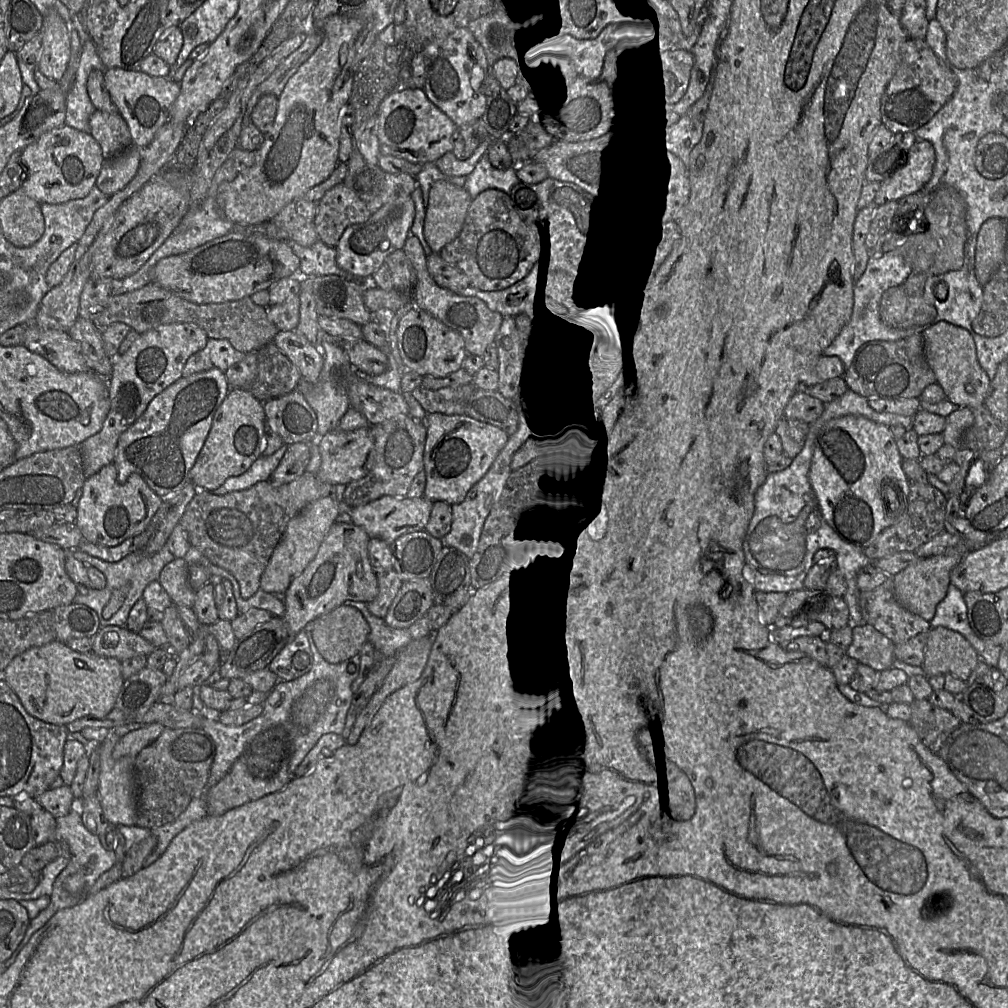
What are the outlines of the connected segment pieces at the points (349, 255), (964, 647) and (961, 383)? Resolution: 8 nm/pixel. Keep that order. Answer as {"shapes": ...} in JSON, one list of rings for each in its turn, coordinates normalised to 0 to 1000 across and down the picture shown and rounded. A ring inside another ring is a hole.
{"shapes":[[[[396,193],[368,212],[359,222],[345,225],[337,235],[333,247],[333,262],[349,277],[361,279],[377,266],[382,256],[400,246],[412,214],[408,193]]],[[[924,622],[915,663],[920,672],[944,669],[957,674],[968,663],[972,652],[962,637],[949,626]]],[[[934,317],[917,326],[914,332],[920,360],[938,395],[950,404],[966,405],[975,402],[983,376],[970,359],[968,342],[962,329]]]]}

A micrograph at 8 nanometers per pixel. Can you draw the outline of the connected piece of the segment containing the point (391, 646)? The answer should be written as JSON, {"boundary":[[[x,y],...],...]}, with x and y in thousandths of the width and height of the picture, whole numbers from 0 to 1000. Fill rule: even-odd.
{"boundary":[[[343,596],[340,600],[348,601],[358,607],[367,622],[365,636],[371,641],[374,651],[394,651],[396,646],[409,636],[405,623],[388,623],[381,613],[370,610],[364,603],[364,598]]]}

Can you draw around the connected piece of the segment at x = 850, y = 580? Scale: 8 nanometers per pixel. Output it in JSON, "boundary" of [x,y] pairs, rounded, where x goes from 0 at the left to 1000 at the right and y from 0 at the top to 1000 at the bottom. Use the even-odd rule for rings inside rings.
{"boundary":[[[843,386],[832,395],[820,400],[815,412],[809,419],[804,421],[804,428],[795,448],[787,454],[786,459],[780,465],[762,469],[760,476],[749,489],[749,507],[738,534],[739,567],[750,586],[779,587],[782,589],[789,585],[798,584],[798,575],[809,559],[808,550],[810,547],[815,544],[826,545],[829,548],[830,563],[836,568],[840,581],[836,593],[841,600],[844,617],[845,619],[855,619],[858,617],[856,617],[852,601],[853,586],[850,582],[850,570],[856,563],[865,557],[858,551],[854,543],[836,536],[818,517],[803,476],[803,466],[808,450],[809,436],[813,425],[820,418],[839,412],[856,413],[879,423],[893,421],[898,424],[905,424],[906,417],[906,413],[871,409],[863,404],[860,395]]]}

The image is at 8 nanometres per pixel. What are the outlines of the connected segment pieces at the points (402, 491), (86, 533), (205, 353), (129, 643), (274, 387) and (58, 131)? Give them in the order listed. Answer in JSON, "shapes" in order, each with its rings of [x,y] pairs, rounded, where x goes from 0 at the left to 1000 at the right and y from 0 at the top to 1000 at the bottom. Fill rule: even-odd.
{"shapes":[[[[397,412],[368,423],[371,436],[369,461],[358,475],[343,481],[339,498],[347,503],[364,500],[379,492],[403,493],[412,472],[420,465],[424,425],[420,417]]],[[[111,458],[84,474],[81,492],[76,501],[74,520],[83,536],[103,542],[116,542],[126,534],[141,529],[161,498],[162,495],[145,480],[138,470],[131,469],[125,478],[118,479],[116,465]]],[[[206,335],[203,344],[187,355],[181,373],[185,374],[209,365],[216,365],[223,369],[242,353],[243,350],[234,347],[225,336]]],[[[125,621],[100,622],[91,634],[92,648],[112,652],[119,657],[134,651],[146,652],[155,644],[153,640]]],[[[271,339],[256,346],[254,353],[255,369],[246,387],[255,397],[263,400],[295,385],[299,376],[295,365]]],[[[67,124],[53,127],[22,149],[26,177],[20,188],[39,201],[59,202],[84,195],[104,160],[100,146],[89,132]]]]}

